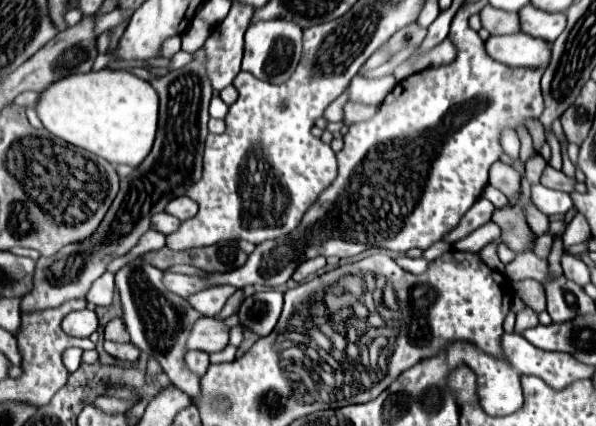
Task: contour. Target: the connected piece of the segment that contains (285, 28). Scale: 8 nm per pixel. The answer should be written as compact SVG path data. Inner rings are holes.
M285 19L263 21L249 25L245 33L245 57L243 57L243 71L253 73L257 79L269 83L285 83L297 69L303 55L303 29L295 23L287 23Z

